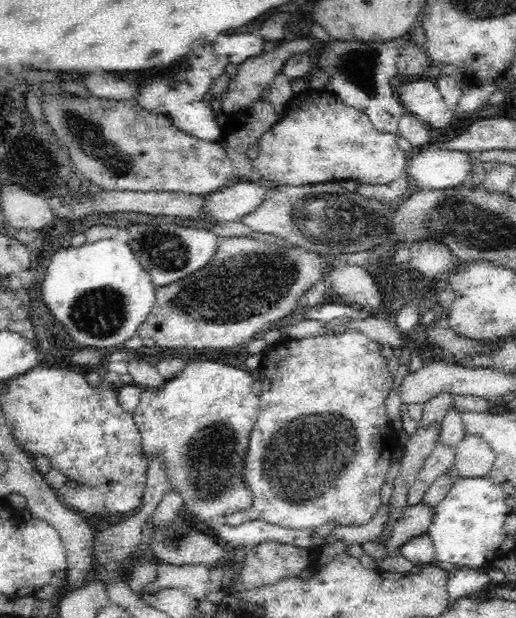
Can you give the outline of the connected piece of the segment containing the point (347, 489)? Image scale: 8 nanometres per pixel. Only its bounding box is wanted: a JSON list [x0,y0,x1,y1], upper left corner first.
[221,331,401,529]

